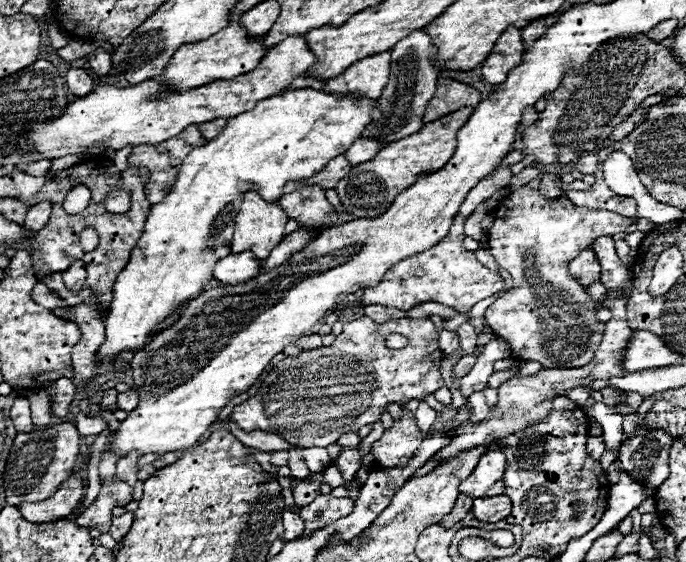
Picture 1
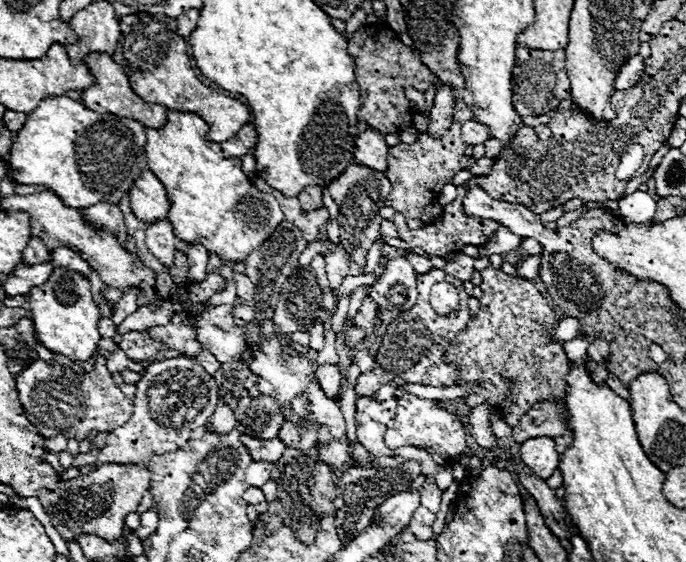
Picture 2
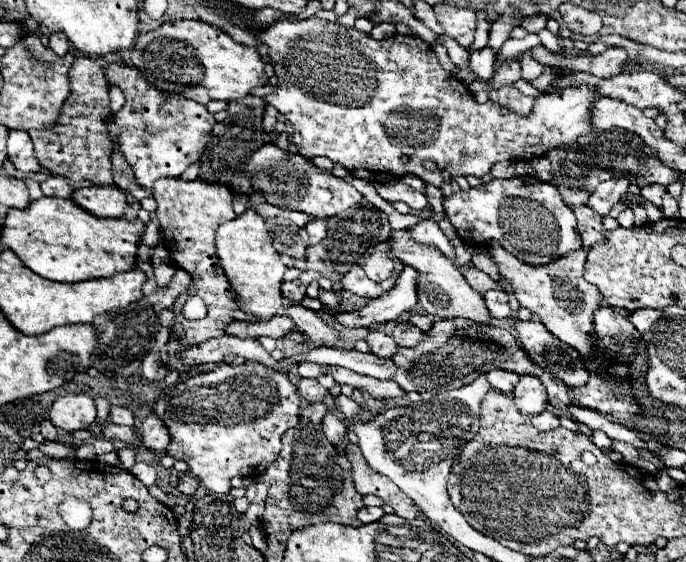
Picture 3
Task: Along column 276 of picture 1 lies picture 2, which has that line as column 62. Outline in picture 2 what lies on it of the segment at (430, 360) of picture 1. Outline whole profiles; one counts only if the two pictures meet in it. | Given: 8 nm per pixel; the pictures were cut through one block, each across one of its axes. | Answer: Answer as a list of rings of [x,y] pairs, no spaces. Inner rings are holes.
[[[96,356],[94,368],[82,374],[68,366],[38,358],[16,376],[16,390],[28,420],[44,438],[64,434],[66,438],[76,438],[82,442],[92,430],[112,432],[116,426],[126,424],[134,410],[134,398],[124,396],[124,392],[116,386],[106,368],[104,356]]]

